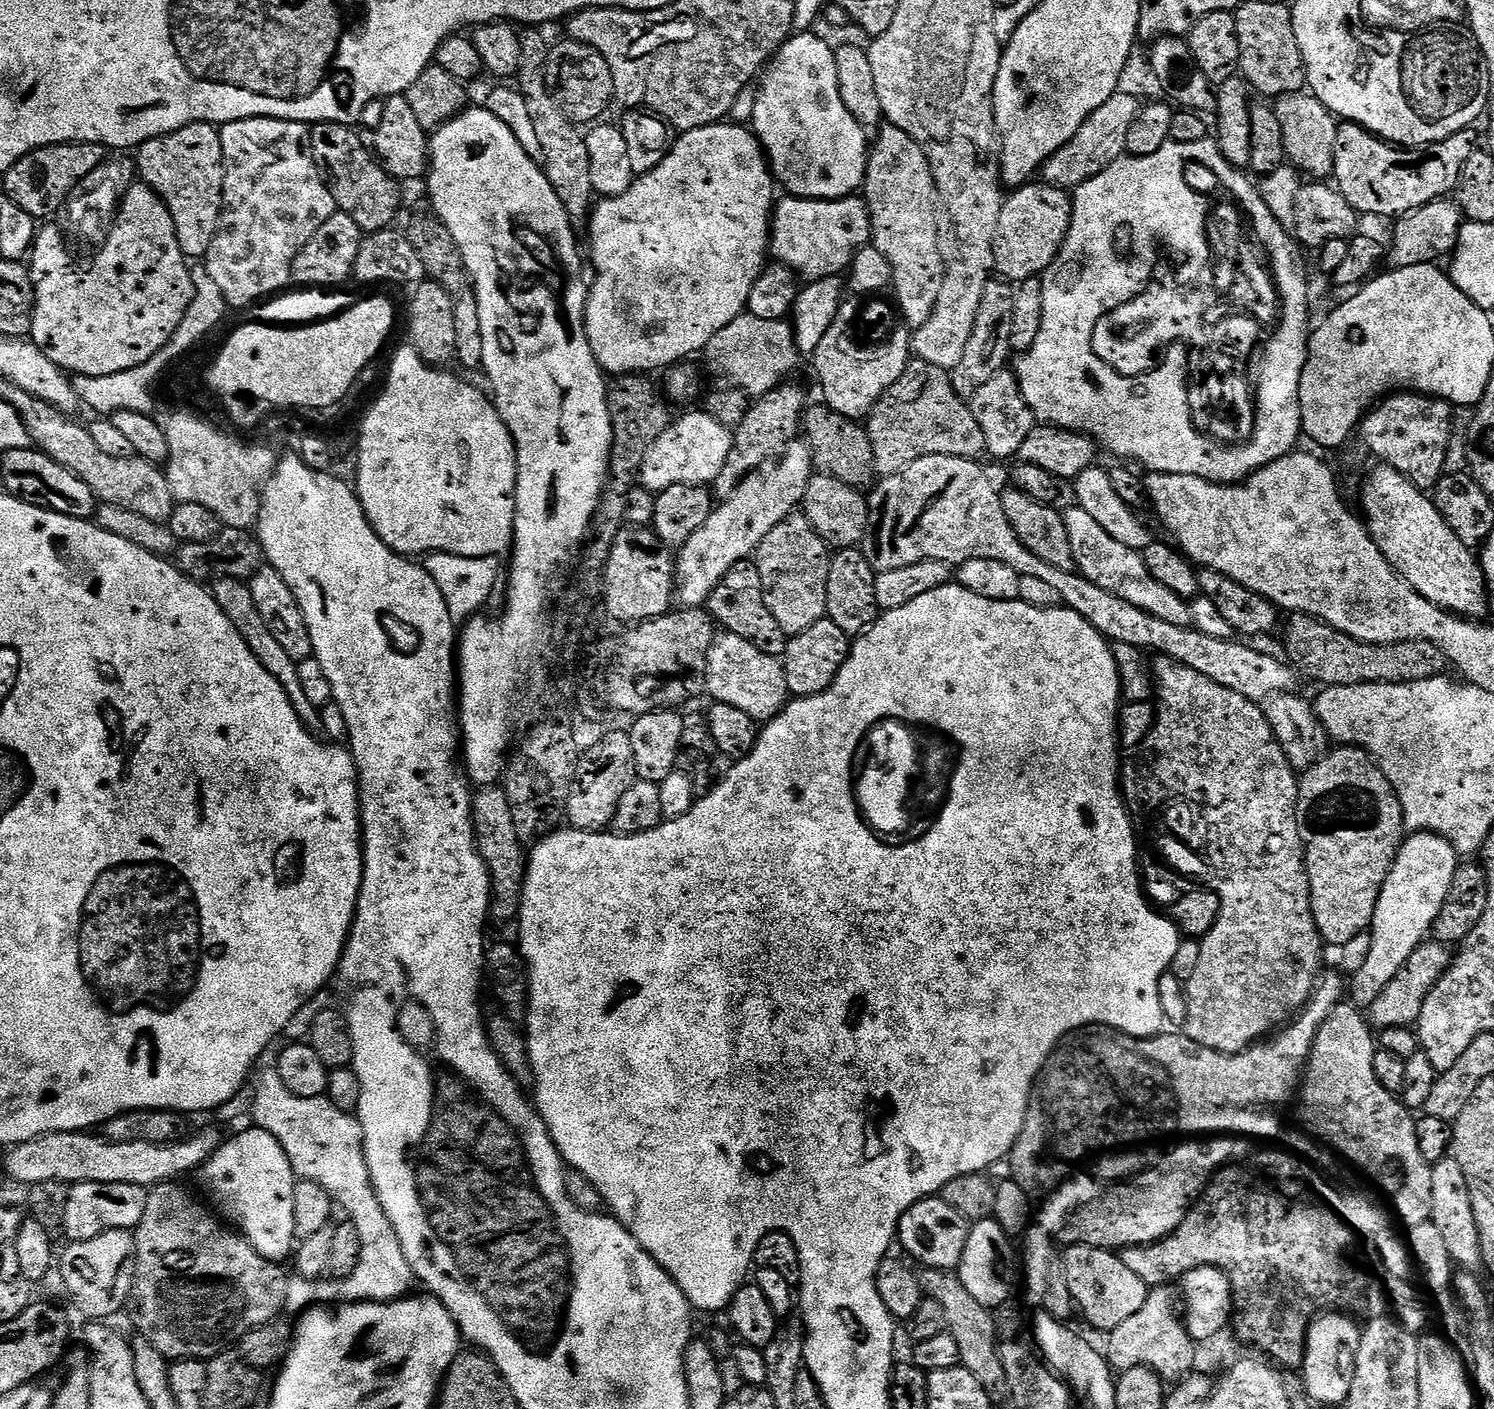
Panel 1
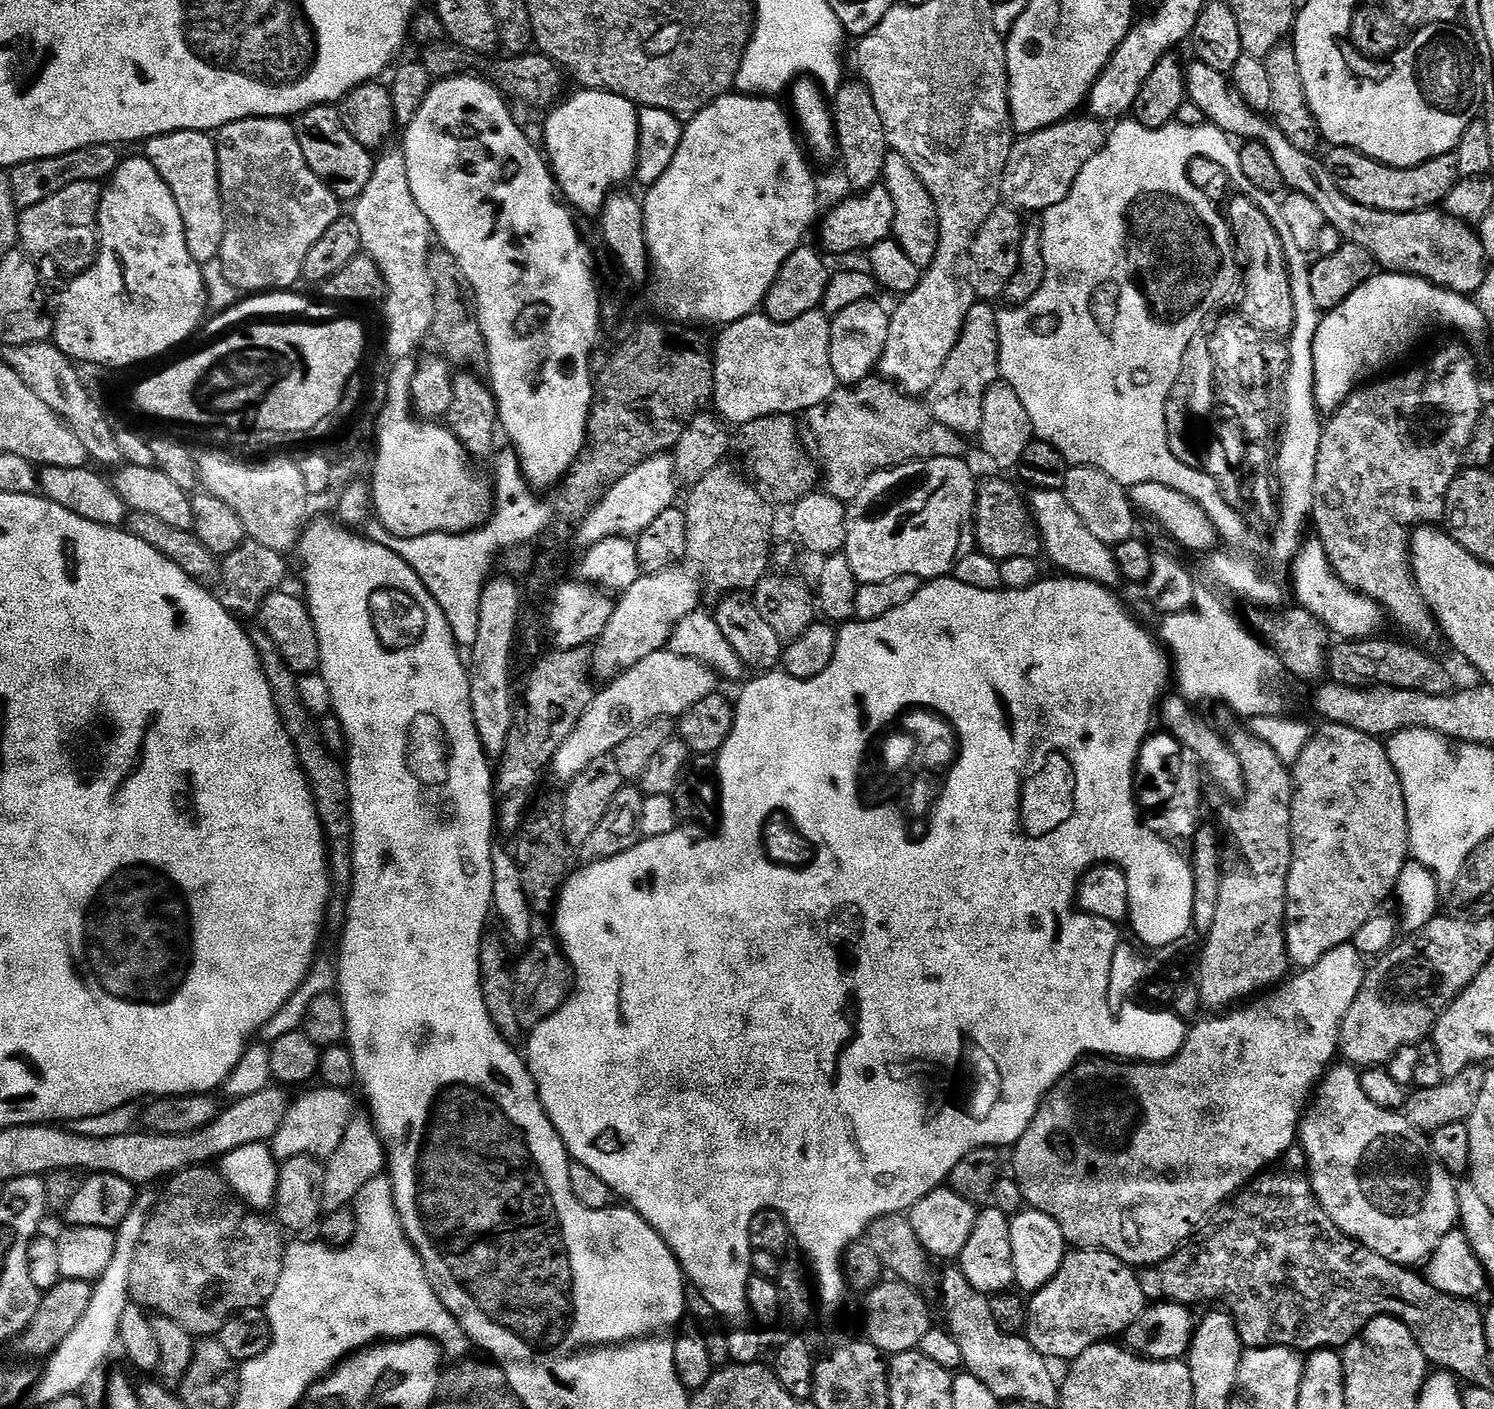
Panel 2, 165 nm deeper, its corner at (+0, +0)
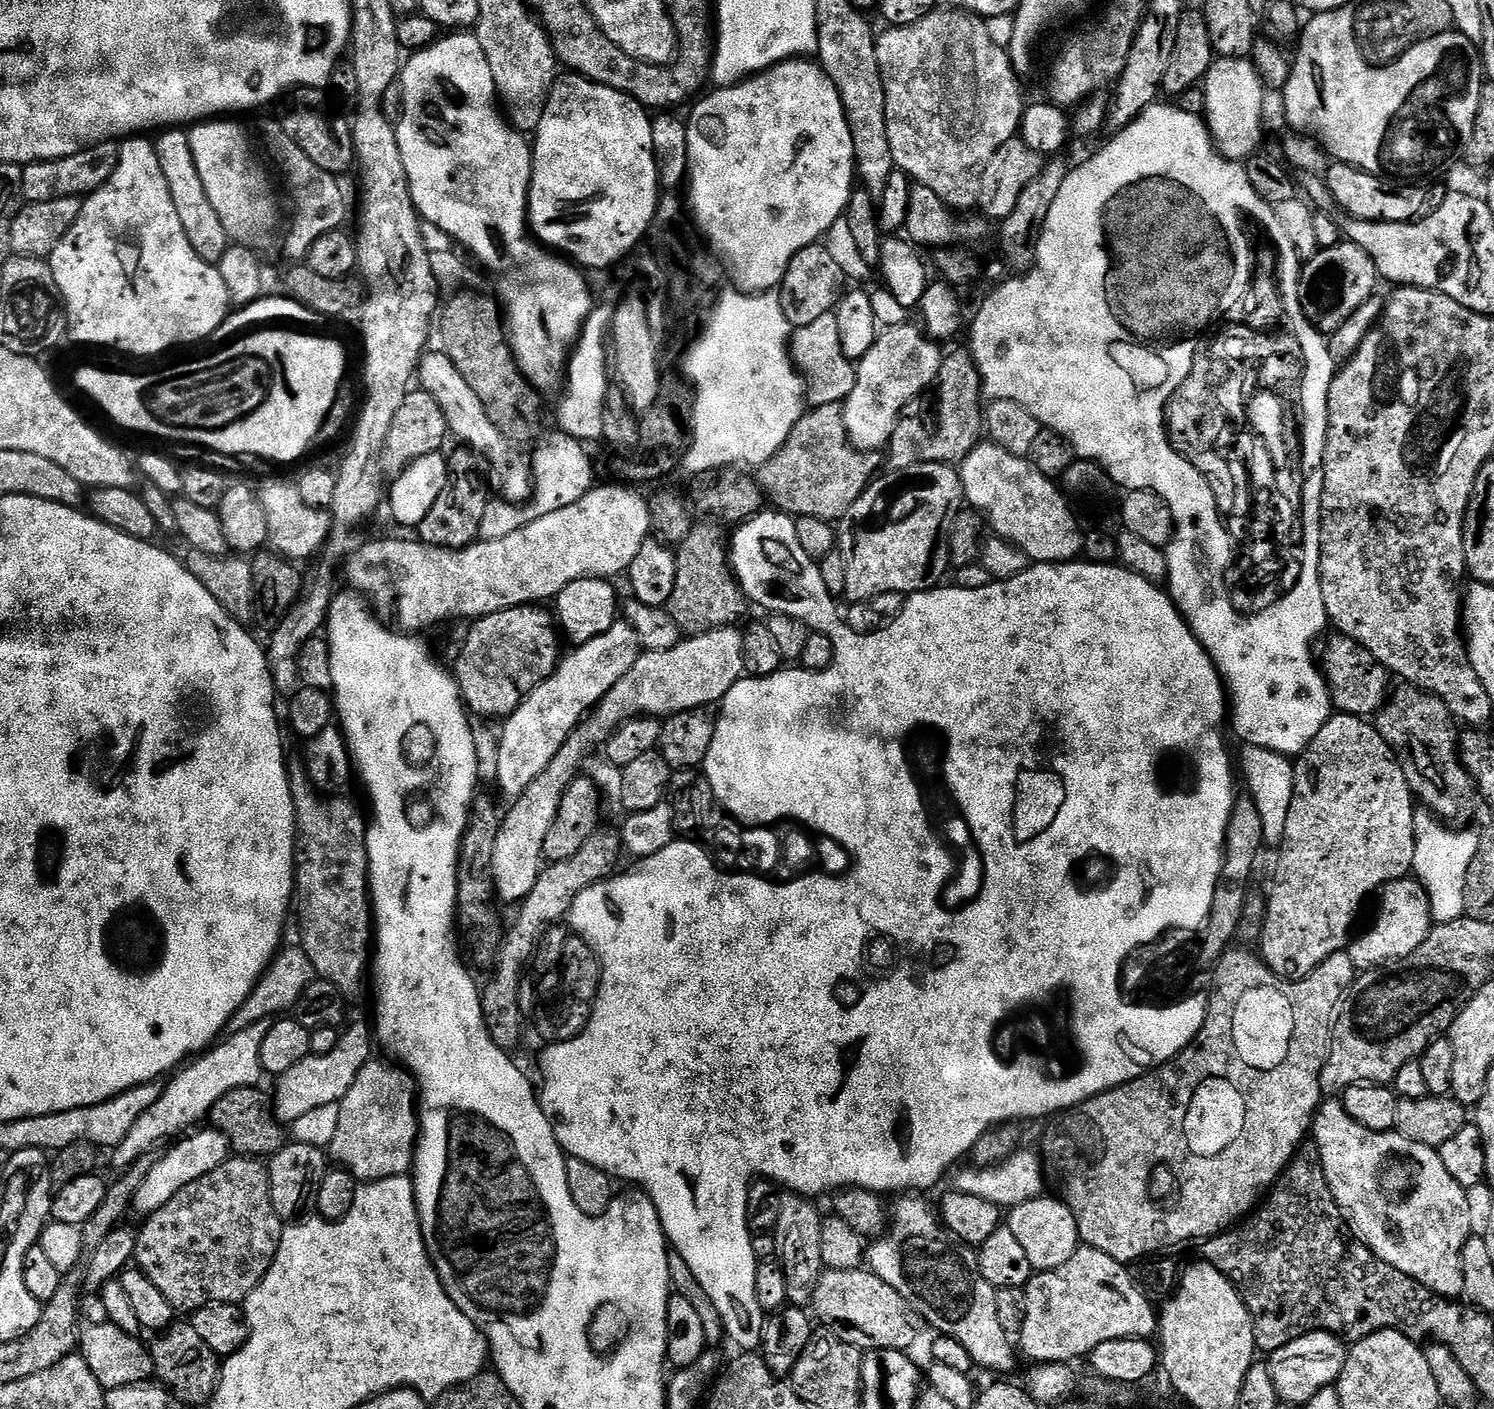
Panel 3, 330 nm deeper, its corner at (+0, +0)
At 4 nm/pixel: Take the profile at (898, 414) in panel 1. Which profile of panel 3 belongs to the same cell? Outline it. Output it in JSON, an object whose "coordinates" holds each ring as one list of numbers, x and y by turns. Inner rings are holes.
{"coordinates":[[827,404,805,411,804,417,797,422,794,430,790,430,790,438,765,464,755,469,754,479,760,486,761,492,769,501,772,500,777,509,787,512,793,518,806,516,808,518,822,518,829,522,843,521,845,514,854,506,856,499,868,489,877,475,880,460,877,453,864,452,856,448,848,440,844,410,840,404]]}

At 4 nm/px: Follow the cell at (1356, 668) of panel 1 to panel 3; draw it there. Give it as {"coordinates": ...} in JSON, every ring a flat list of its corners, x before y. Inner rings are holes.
{"coordinates":[[1402,684,1372,723,1396,756,1415,799,1445,823,1466,826,1476,812,1478,789,1460,760,1460,728,1452,711,1436,695,1416,685]]}

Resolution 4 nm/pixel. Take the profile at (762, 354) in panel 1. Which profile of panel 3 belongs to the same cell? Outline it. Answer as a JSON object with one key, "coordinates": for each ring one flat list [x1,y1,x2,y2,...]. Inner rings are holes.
{"coordinates":[[835,312,822,314,822,318,810,322,810,326,795,329,790,337,792,361,800,369,806,385,806,400,812,408,827,404,840,404,854,390,856,364,842,350,842,338,838,334,838,318]]}

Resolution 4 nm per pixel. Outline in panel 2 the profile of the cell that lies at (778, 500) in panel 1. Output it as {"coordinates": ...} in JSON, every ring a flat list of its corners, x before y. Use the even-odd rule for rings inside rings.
{"coordinates":[[673,566,664,572,641,574,634,586,625,588,615,601,616,609,610,622,591,649,591,671,595,675,597,672,604,676,603,678,612,678,625,668,633,668,635,664,642,662,642,658,661,651,672,637,672,631,678,626,678,622,701,607,702,584,693,576,683,572,680,566]]}

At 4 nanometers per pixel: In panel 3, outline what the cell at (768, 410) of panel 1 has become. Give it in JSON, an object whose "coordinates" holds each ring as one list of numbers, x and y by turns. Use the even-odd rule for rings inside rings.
{"coordinates":[[716,522,697,523,689,536,675,549,674,594,666,605,681,633,709,632,715,628,739,625,750,609,748,595,740,588,730,563,730,540]]}

